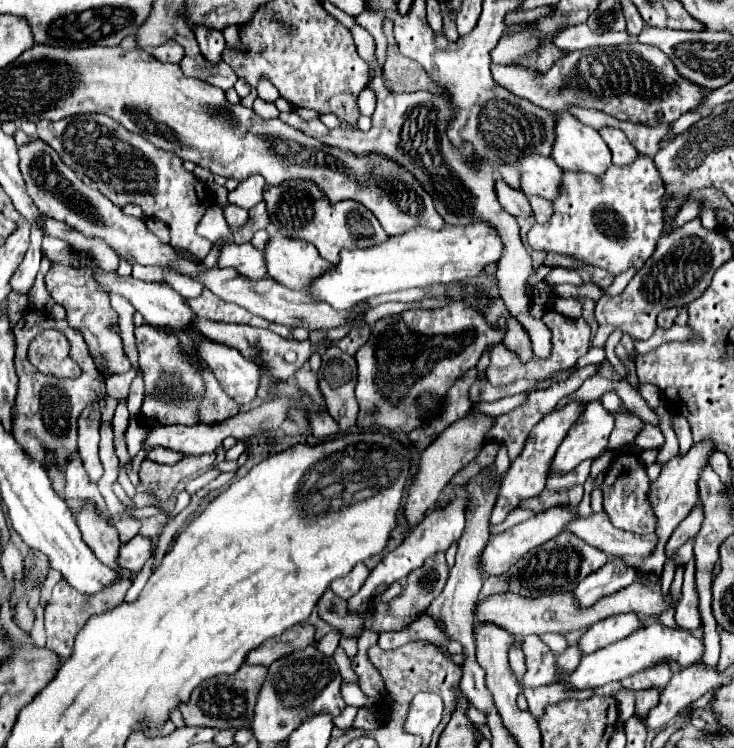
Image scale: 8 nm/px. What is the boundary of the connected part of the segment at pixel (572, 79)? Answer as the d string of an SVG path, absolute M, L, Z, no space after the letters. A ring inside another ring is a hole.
M629 42L619 46L593 46L565 54L547 72L535 72L525 66L491 66L495 82L545 110L565 112L573 106L595 108L611 114L619 120L659 124L675 122L681 114L697 108L703 100L703 90L695 84L687 84L677 72L671 60L651 44Z

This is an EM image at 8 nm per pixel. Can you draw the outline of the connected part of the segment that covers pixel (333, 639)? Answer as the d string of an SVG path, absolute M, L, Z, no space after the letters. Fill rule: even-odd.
M333 630L333 632L325 634L325 636L323 636L323 638L317 642L317 646L321 648L321 652L323 652L323 654L329 654L329 656L333 656L333 652L337 650L339 638L341 638L341 634L339 634L337 630Z

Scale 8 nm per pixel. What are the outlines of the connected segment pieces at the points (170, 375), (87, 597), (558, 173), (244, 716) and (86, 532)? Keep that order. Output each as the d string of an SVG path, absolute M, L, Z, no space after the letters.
M149 324L135 328L137 352L139 352L139 366L143 370L147 398L141 408L141 420L149 426L153 422L169 426L169 424L193 424L197 422L197 414L191 410L195 398L203 394L203 382L199 380L197 372L191 372L183 360L179 360L181 344L167 332L153 328Z
M59 580L51 592L49 602L45 604L45 632L47 632L47 648L57 652L61 658L67 658L73 654L73 640L75 634L83 628L83 624L87 622L87 618L91 614L101 614L107 612L111 608L115 608L117 604L123 602L123 596L127 592L131 584L129 582L111 582L107 584L107 588L103 588L97 594L81 594L79 590L71 588L65 580Z
M533 154L523 158L517 166L521 170L521 190L525 194L543 196L549 202L561 196L563 170L551 158Z
M243 664L235 674L223 674L213 676L211 680L203 680L203 684L199 684L191 692L191 698L179 704L185 726L209 726L217 730L251 728L251 712L255 706L259 684L263 684L265 672L267 672L265 666Z
M91 504L77 516L77 526L83 534L85 544L93 550L93 554L107 564L111 570L115 570L119 574L121 580L131 580L133 572L121 568L119 562L119 536L115 532L115 528L111 528L111 524L107 524L107 518L97 516L95 510L91 508Z

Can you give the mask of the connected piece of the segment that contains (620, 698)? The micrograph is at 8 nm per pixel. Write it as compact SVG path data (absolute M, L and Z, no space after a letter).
M621 688L617 694L617 708L619 708L619 718L625 722L633 716L633 710L635 710L635 694L631 690L625 690Z

